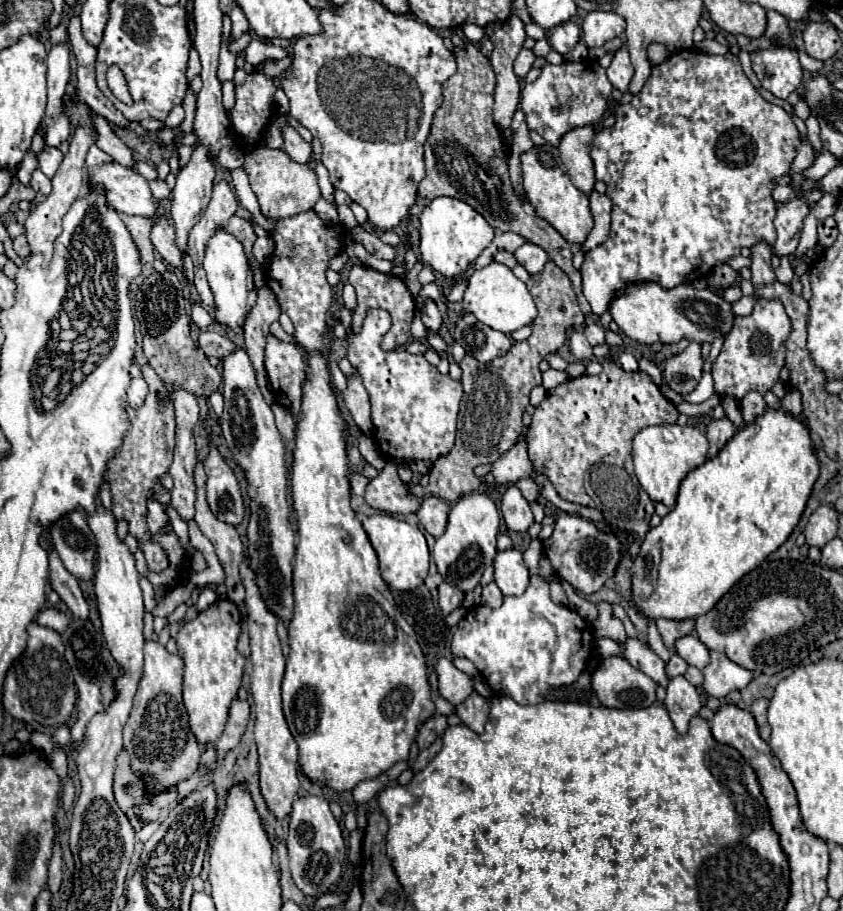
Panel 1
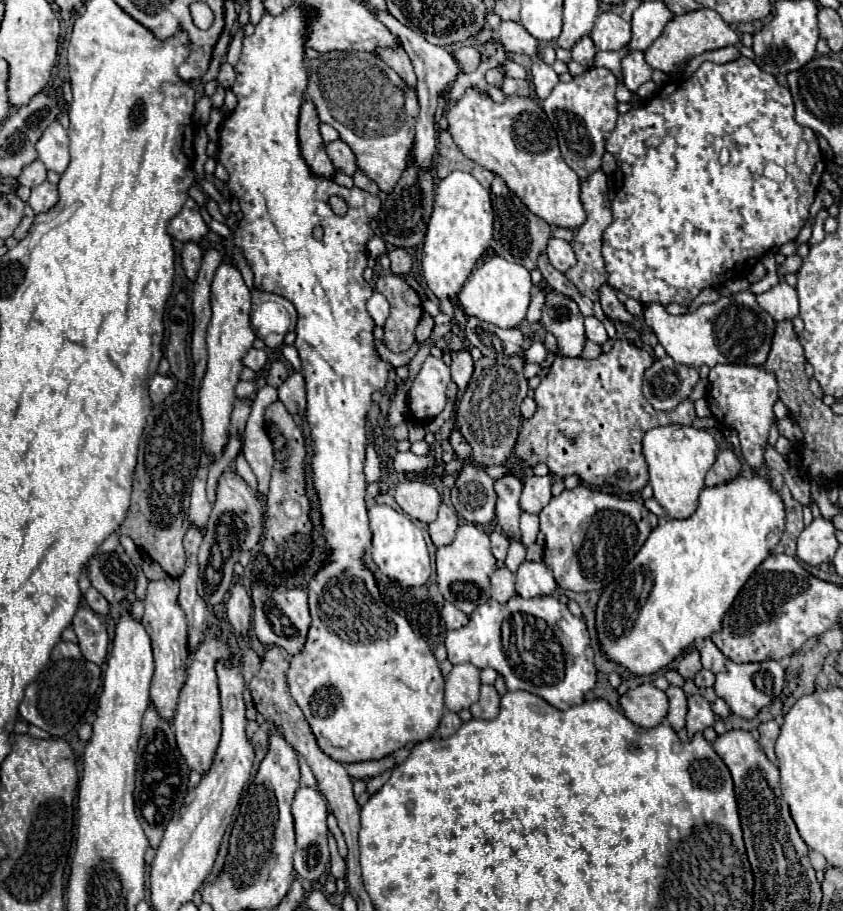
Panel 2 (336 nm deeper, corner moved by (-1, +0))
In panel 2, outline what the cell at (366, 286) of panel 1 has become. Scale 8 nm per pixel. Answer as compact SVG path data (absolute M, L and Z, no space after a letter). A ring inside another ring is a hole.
M382 276L376 290L390 302L390 316L384 324L384 344L392 352L406 352L414 344L414 328L422 316L422 302L402 276Z

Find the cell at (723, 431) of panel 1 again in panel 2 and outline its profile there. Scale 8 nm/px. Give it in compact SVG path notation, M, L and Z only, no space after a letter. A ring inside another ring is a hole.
M730 448L718 450L716 462L712 466L714 474L706 476L706 486L716 486L716 484L722 484L722 482L728 482L730 478L734 478L740 472L740 468L742 468L742 464Z

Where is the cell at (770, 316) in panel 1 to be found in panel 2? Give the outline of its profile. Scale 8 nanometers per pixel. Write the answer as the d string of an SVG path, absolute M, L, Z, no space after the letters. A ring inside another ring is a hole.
M718 364L714 368L710 368L710 390L708 390L708 402L710 402L710 410L712 414L726 426L734 428L740 436L740 446L742 446L742 456L744 460L752 466L758 468L762 464L762 450L768 442L768 430L774 422L774 404L778 402L778 384L776 384L776 376L772 372L766 372L764 366L740 366L740 364Z

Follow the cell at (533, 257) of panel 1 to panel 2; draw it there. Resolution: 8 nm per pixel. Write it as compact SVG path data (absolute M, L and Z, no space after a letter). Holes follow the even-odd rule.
M550 238L548 246L546 246L546 254L548 254L550 264L560 272L566 272L568 268L572 268L576 264L576 256L572 252L572 246L564 240Z

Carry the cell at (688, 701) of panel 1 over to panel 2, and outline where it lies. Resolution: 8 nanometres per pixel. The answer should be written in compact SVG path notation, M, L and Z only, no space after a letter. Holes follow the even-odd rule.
M694 694L688 698L688 714L686 714L686 730L692 738L696 732L702 732L704 728L714 724L714 712L710 702L706 702L702 696Z

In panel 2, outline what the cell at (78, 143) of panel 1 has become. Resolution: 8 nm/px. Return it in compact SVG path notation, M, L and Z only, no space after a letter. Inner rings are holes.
M46 180L40 186L32 188L32 196L30 196L28 204L32 206L34 214L42 214L42 212L48 212L50 208L54 208L54 204L58 204L58 200L60 200L58 188Z

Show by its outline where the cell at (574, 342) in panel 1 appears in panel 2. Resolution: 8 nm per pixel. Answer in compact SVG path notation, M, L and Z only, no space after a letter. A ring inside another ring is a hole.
M546 288L546 306L542 314L542 324L548 332L554 334L558 342L558 352L550 352L546 360L556 360L558 356L578 358L582 354L586 334L584 334L584 316L580 314L574 300Z

